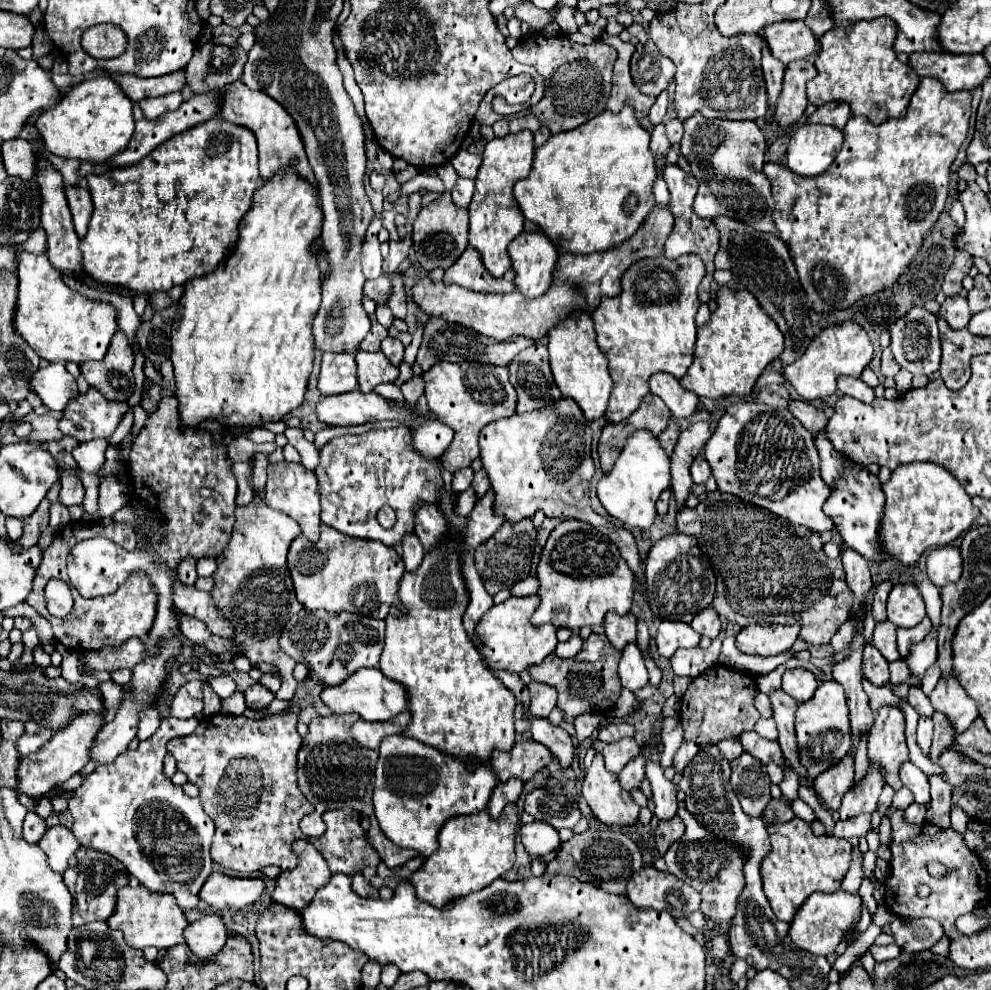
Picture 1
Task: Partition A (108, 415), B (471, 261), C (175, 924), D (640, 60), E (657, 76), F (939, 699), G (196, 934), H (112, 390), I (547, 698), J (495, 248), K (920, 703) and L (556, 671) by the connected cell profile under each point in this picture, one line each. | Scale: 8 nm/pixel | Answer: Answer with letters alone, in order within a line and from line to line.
A
B
C
D E
F
G
H
I
J
K
L

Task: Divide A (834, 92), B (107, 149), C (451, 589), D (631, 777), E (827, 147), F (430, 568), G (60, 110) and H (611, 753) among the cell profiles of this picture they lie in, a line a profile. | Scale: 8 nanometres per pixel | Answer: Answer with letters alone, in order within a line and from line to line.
A
B G
C F
D
E
H

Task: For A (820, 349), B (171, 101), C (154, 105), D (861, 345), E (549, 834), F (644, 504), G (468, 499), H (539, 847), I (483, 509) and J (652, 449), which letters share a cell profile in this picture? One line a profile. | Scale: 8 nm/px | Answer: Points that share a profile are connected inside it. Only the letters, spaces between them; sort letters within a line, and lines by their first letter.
A D
B C
E H
F J
G
I

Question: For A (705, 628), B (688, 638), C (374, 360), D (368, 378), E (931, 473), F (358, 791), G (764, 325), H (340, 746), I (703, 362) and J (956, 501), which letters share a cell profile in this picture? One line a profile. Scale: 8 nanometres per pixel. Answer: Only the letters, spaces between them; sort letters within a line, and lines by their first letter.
A
B
C D
E J
F H
G I

